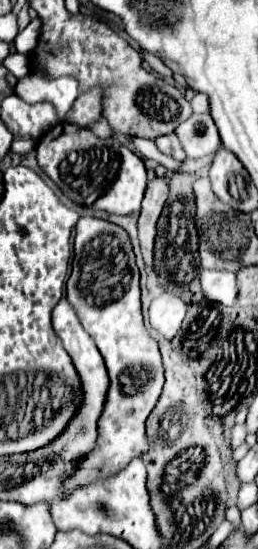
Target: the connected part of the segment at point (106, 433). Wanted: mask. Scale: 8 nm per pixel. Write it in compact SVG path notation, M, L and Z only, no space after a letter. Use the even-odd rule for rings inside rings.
M89 215L79 219L75 229L75 255L67 281L67 299L77 309L83 329L95 339L105 359L111 385L103 413L97 421L97 443L65 479L61 489L63 495L119 473L131 459L143 457L149 451L145 421L157 405L165 383L159 345L143 325L139 269L125 229Z

